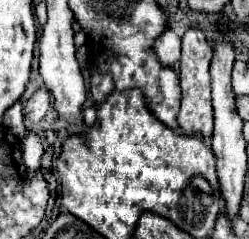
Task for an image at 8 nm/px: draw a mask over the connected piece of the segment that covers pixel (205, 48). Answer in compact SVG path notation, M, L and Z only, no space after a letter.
M190 28L182 38L182 58L180 58L180 86L182 86L182 100L178 110L178 126L186 136L200 134L204 140L212 136L214 116L212 116L212 102L210 102L210 60L212 60L212 46L204 38L204 34L196 28Z

